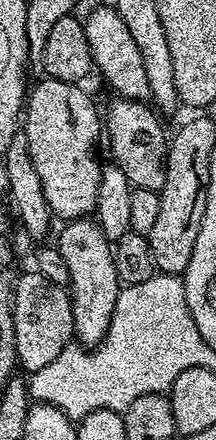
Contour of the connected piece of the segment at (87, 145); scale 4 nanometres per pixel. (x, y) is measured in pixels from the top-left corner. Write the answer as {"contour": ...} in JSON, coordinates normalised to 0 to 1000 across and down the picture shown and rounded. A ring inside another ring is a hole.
{"contour":[[[213,175],[134,205],[111,241],[111,295],[148,373],[185,402],[218,470],[292,505],[412,495],[463,434],[477,368],[454,366],[454,309],[477,309],[481,275],[380,200],[375,191]]]}

